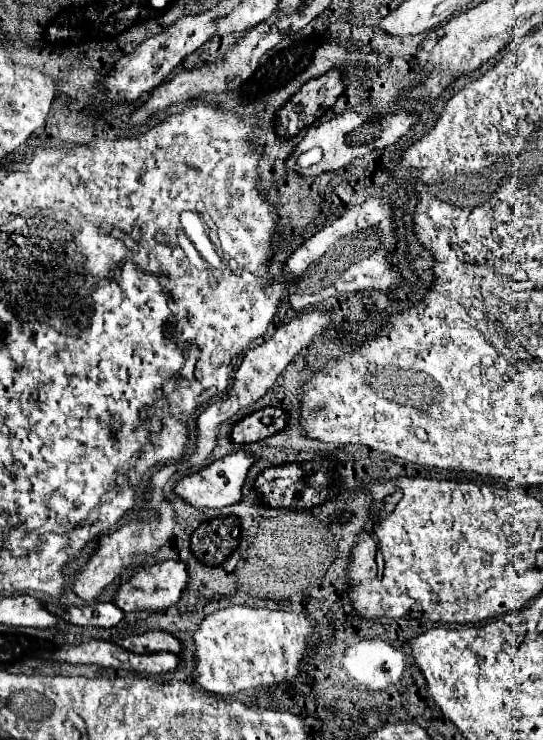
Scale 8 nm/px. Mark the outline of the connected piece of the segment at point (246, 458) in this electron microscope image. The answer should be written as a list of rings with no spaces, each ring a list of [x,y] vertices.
[[[238,451],[238,453],[232,453],[232,455],[226,455],[218,461],[214,461],[212,465],[208,467],[202,467],[198,473],[190,475],[190,477],[184,477],[184,479],[178,479],[178,483],[174,485],[174,493],[188,505],[196,507],[196,509],[218,509],[218,507],[226,507],[226,505],[234,505],[238,499],[242,499],[242,485],[246,481],[246,475],[248,475],[248,469],[252,467],[254,463],[254,455],[250,453],[244,453],[244,451]]]

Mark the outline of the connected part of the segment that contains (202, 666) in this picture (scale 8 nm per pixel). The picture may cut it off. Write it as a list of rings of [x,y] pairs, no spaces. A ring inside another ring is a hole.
[[[226,607],[208,615],[192,639],[196,645],[194,657],[194,677],[198,685],[216,695],[234,695],[246,689],[256,689],[264,685],[276,685],[286,679],[292,679],[300,673],[300,659],[308,647],[306,637],[314,631],[312,621],[306,613],[288,613],[288,611],[270,611],[270,609],[254,609],[254,607]]]

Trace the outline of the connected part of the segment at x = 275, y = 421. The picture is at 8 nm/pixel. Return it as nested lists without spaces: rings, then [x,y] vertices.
[[[266,407],[260,411],[254,411],[246,415],[242,421],[238,421],[230,433],[230,441],[236,445],[244,443],[256,443],[262,441],[286,427],[286,413],[278,407]]]

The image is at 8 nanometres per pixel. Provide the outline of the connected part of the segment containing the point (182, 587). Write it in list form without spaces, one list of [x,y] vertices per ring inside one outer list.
[[[162,561],[156,565],[142,565],[136,569],[136,573],[142,573],[138,577],[130,577],[130,581],[126,581],[124,585],[120,585],[116,597],[114,597],[114,605],[120,607],[124,613],[130,611],[160,611],[164,607],[170,607],[174,603],[178,603],[178,599],[182,597],[182,593],[186,591],[188,585],[188,571],[184,563],[178,561]]]

